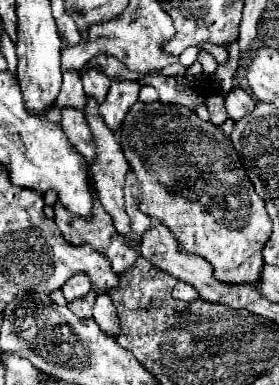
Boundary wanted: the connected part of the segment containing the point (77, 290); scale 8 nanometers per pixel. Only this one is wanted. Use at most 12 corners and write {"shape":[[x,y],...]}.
{"shape":[[85,273],[73,275],[61,287],[67,303],[91,289]]}

